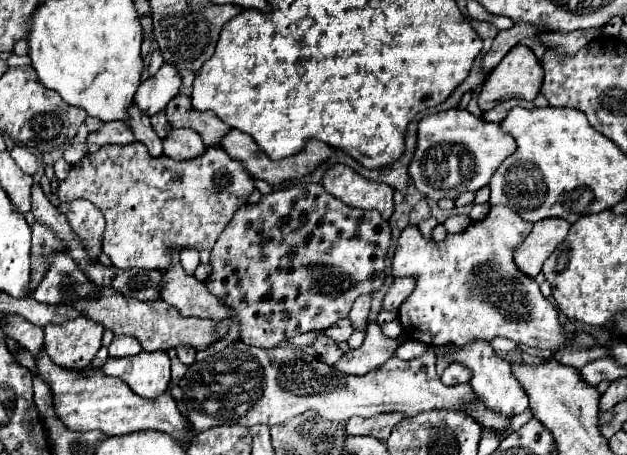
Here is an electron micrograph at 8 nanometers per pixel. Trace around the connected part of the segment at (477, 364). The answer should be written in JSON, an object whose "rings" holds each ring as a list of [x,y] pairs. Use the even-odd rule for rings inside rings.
{"rings":[[[471,341],[463,347],[453,347],[453,351],[449,351],[447,347],[439,347],[433,349],[433,353],[437,355],[437,359],[449,359],[453,363],[461,363],[471,371],[471,387],[477,395],[477,399],[481,403],[487,405],[487,409],[495,411],[495,413],[503,413],[503,417],[513,417],[517,413],[525,413],[529,409],[529,401],[527,395],[523,391],[523,387],[519,385],[519,381],[511,375],[511,367],[505,359],[501,359],[493,347],[487,341]]]}

